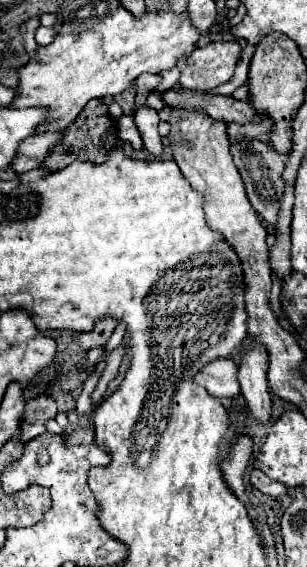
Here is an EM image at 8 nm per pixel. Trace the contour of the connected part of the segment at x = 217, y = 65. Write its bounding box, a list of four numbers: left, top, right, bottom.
[176,40,240,90]

